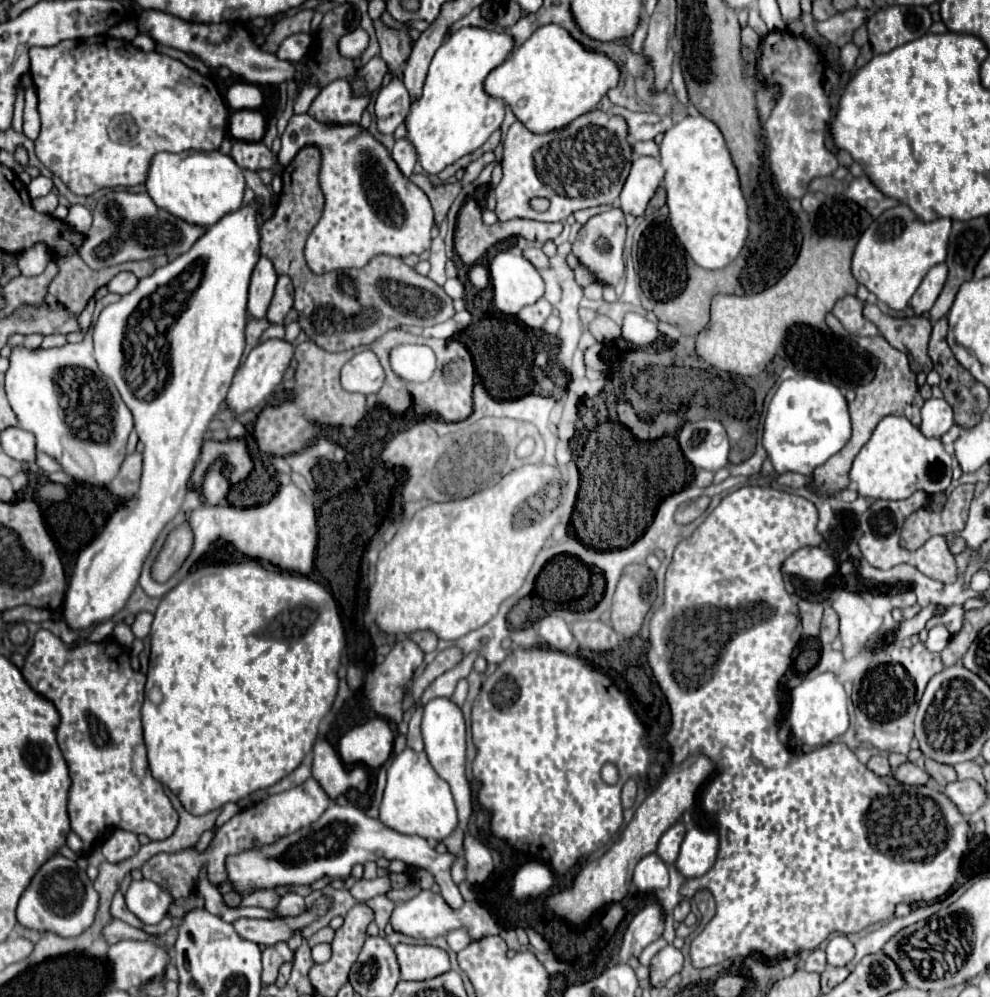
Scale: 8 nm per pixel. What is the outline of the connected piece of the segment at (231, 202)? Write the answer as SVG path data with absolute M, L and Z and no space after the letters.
M182 151L182 153L156 153L150 161L146 175L146 191L152 201L188 223L212 227L224 215L242 207L244 175L232 157L220 151Z

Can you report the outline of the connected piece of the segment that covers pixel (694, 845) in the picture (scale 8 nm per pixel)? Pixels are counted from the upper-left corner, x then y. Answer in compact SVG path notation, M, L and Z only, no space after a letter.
M694 827L686 833L682 841L676 867L684 877L700 877L714 865L716 855L718 855L718 833Z

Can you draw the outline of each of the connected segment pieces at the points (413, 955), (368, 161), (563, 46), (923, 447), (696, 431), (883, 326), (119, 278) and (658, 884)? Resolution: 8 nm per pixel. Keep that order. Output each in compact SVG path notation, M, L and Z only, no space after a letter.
M398 943L394 949L404 981L424 981L450 971L448 953L438 947Z
M294 113L290 129L282 133L280 163L286 167L290 157L304 145L314 145L322 153L318 179L324 193L324 209L304 249L306 263L316 275L338 269L360 269L374 255L406 257L430 249L434 215L426 193L398 171L398 165L390 159L390 151L368 129L362 129L358 123L322 123L308 113Z
M542 25L486 77L484 89L488 95L504 99L532 133L550 133L590 113L618 81L620 67L606 53L586 49L564 27Z
M888 415L856 455L850 481L856 483L860 497L872 499L908 499L914 491L926 491L928 495L942 493L952 481L952 457L940 439L924 437L906 417Z
M716 419L686 423L678 433L678 443L696 469L718 471L728 465L728 435Z
M866 305L864 317L868 317L880 329L880 333L886 337L886 341L892 347L896 347L908 355L912 371L916 371L916 373L932 371L932 359L928 355L932 323L928 317L918 315L918 319L912 319L912 323L902 325L902 319L882 313L878 309L878 305Z
M122 271L114 279L110 279L110 283L106 287L108 287L108 291L114 291L118 295L126 295L126 293L130 293L136 287L136 283L138 283L138 279L136 279L134 273Z
M656 853L642 857L634 869L634 883L640 891L654 891L668 887L666 863Z

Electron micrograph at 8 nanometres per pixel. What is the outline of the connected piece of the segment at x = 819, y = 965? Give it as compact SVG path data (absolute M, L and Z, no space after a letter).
M814 949L806 959L806 971L824 971L826 969L826 955L822 949Z

